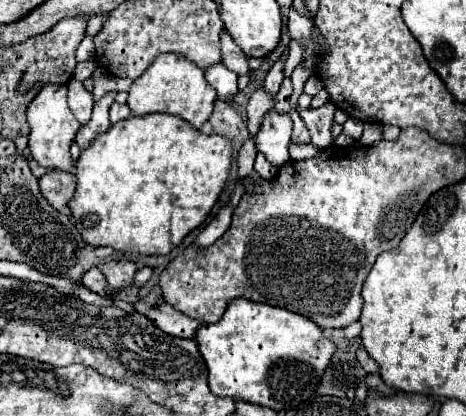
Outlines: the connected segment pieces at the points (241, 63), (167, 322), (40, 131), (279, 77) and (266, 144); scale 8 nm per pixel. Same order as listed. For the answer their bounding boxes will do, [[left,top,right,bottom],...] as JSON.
[[221,31,249,75],[135,303,201,339],[27,85,81,171],[263,45,289,97],[255,109,291,169]]

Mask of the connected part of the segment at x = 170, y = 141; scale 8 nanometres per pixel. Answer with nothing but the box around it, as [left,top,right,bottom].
[69,113,233,255]

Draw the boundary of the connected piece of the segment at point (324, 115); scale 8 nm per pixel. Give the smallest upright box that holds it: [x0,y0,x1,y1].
[299,103,335,147]

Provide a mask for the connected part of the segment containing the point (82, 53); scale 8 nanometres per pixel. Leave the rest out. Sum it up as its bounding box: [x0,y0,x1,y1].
[76,36,96,63]

